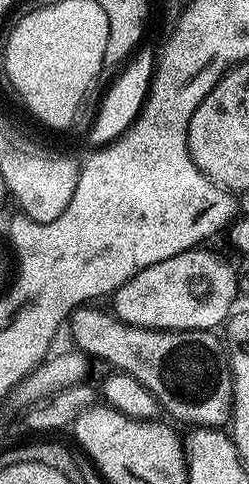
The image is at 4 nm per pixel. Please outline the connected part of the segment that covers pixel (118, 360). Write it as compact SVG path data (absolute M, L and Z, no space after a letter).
M78 307L74 309L67 322L67 330L69 329L70 335L73 336L74 343L77 344L74 346L76 346L80 352L91 359L98 357L101 361L110 361L110 363L113 364L112 368L114 370L139 379L139 383L143 383L143 387L147 387L147 391L151 391L151 395L156 399L158 406L160 406L164 412L166 409L166 411L174 417L174 419L172 418L174 422L186 421L189 427L221 427L224 426L224 421L226 424L226 422L230 420L233 411L233 373L229 369L227 346L216 332L207 329L139 329L135 325L126 325L125 322L116 320L112 312L106 311L106 313L104 313L101 309L93 308L97 307Z

